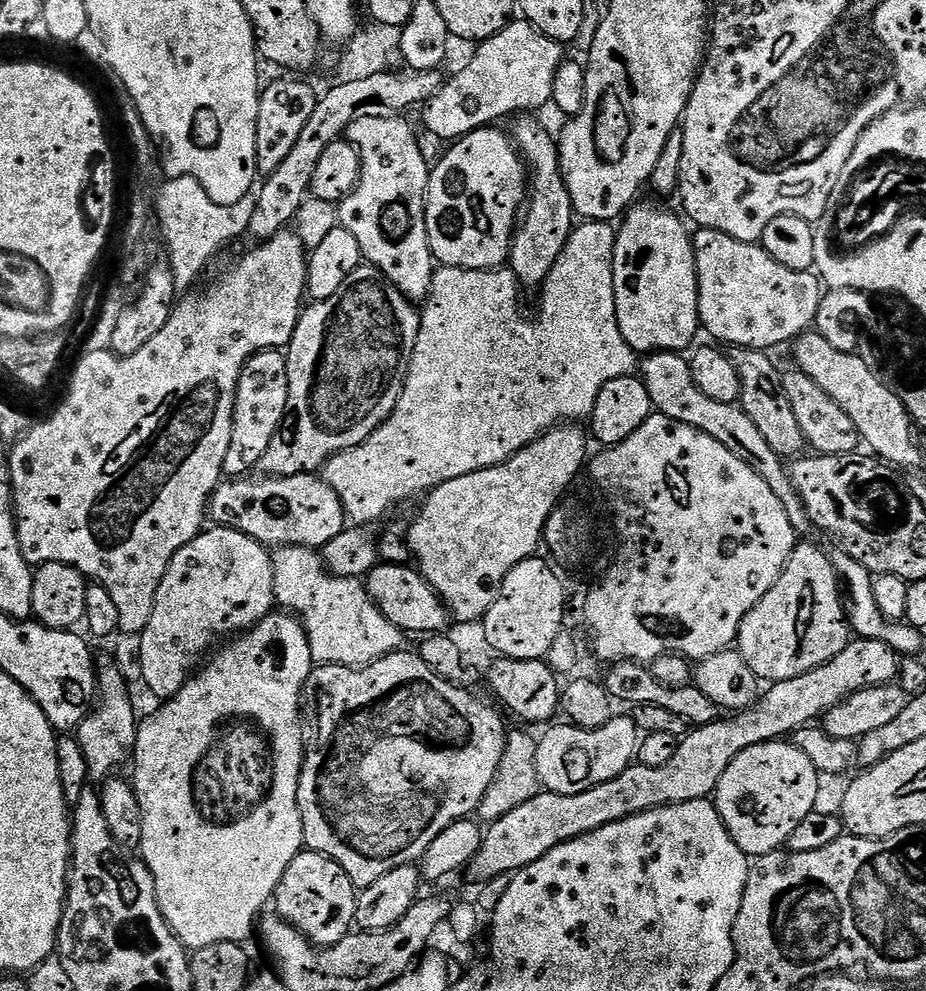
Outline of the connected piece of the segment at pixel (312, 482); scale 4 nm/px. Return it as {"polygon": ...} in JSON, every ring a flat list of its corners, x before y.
{"polygon":[[303,472,297,476,277,476,275,478,244,478,239,482,224,482,212,494,208,501,207,515,213,525,222,528,239,528,247,534,267,546,269,549,277,548,310,548,319,550,338,538,346,530,346,517,344,507,334,494,334,490,319,475]]}

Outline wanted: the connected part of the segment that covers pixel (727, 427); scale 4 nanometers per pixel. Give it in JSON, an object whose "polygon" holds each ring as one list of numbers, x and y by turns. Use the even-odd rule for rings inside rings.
{"polygon":[[653,352,645,355,639,365,638,375,644,381,652,407,659,415,674,422,682,422,682,426,690,426,702,434,710,434,714,442,722,442,722,446,726,446,726,450,730,450,734,458,742,458,742,462,746,462,746,466,750,466,750,470,754,470,754,474,761,476,766,486,774,490,778,502,782,502,782,510,786,510,786,518,790,518,790,526,794,526,797,534,813,531,812,519,788,476,786,460,771,449,739,403,727,404,714,402,714,398,706,398,706,394,702,394,702,390,698,390,694,382,691,363,675,352]]}

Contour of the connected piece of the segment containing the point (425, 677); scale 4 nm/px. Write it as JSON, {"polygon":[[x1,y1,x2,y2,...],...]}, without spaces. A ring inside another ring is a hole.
{"polygon":[[408,651,392,652,373,664,365,664,362,668,321,664,313,667,306,685,310,696,312,692,313,698,316,699,316,737,307,741,304,765,298,782,298,806,304,827,304,842,307,851,329,856,331,860,338,862,357,889,378,882,382,874,390,874,390,870,398,870,398,866,416,864,426,854,430,842,434,842,434,838,438,838,438,834,442,834,446,826,469,819,479,809,486,790,490,790,490,786,495,782,504,757,505,717,495,707,492,709,490,705,483,704,478,697,471,696,466,689,460,688,464,686,457,686,440,676,435,676,430,666,426,666,426,662,422,662,422,658,415,651]]}

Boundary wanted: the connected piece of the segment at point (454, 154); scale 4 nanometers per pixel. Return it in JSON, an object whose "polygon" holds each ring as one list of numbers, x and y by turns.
{"polygon":[[489,126,479,128,470,134,466,134,462,139,455,141,451,145,452,148,440,161,435,161,434,167,431,169,428,178,428,198,424,206,426,214,426,234,428,235,428,245,432,251,433,257,445,268,469,268,470,270,482,270,490,272,498,268,505,267,509,263,510,253,512,251,512,237,518,227,518,217,522,212,522,205,525,203,526,197,530,192,530,184,526,179,526,165,517,149,514,147,513,141,504,132,499,132,499,127]]}

